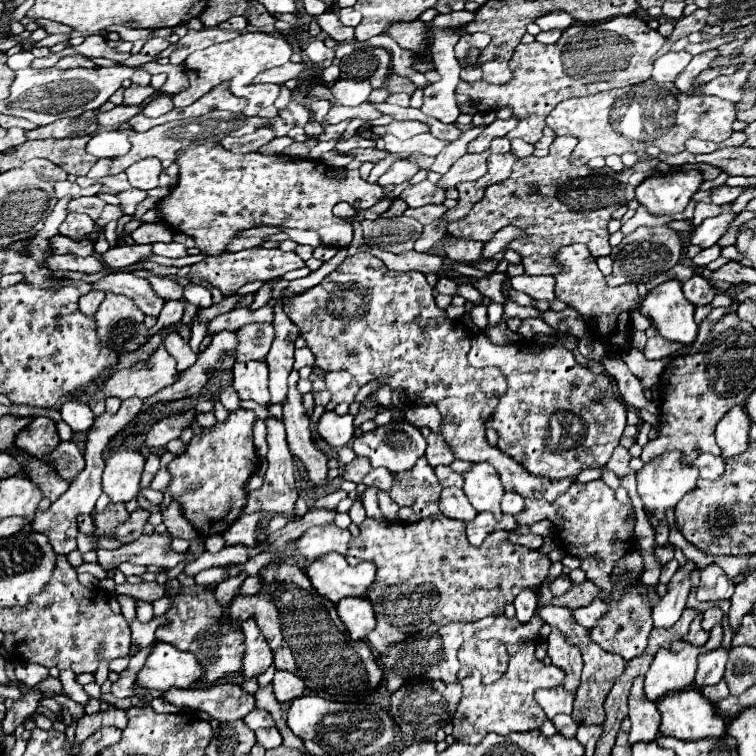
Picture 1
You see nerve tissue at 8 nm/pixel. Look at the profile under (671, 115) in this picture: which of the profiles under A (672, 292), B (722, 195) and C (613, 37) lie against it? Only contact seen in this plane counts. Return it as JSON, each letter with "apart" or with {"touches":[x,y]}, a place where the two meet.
{"A":"apart","B":"apart","C":{"touches":[589,95]}}

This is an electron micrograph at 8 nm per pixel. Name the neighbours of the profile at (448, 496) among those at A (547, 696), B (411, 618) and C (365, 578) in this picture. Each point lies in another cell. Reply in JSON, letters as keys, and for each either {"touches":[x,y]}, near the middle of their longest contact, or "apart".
{"A":"apart","B":{"touches":[452,518]},"C":"apart"}

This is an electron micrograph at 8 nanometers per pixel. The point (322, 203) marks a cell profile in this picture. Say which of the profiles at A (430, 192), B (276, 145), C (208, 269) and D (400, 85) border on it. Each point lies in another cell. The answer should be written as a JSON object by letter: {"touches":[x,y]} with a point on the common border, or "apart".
{"A":"apart","B":{"touches":[269,153]},"C":{"touches":[216,256]},"D":"apart"}

